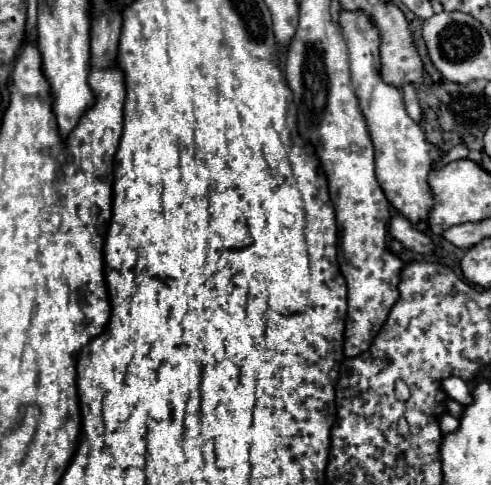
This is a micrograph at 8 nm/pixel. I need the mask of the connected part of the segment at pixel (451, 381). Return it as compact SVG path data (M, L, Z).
M450 376L446 380L440 382L440 388L446 392L448 398L460 402L460 404L468 404L468 394L470 394L470 388L466 386L464 380L456 378L456 376Z

